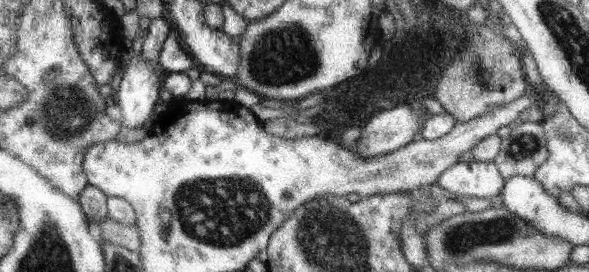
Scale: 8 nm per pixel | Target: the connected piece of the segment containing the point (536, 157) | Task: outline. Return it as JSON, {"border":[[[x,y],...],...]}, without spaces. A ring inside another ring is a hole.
{"border":[[[518,121],[511,126],[509,137],[501,139],[499,154],[493,162],[505,180],[515,175],[532,178],[548,154],[542,122]]]}

